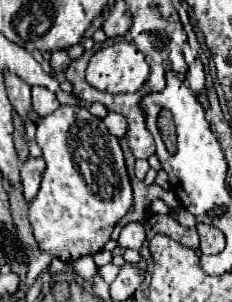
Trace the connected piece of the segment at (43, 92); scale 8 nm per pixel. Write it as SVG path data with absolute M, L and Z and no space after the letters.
M32 87L32 109L40 117L46 117L46 115L54 113L58 107L60 107L60 103L58 103L54 93L50 93L44 87Z

